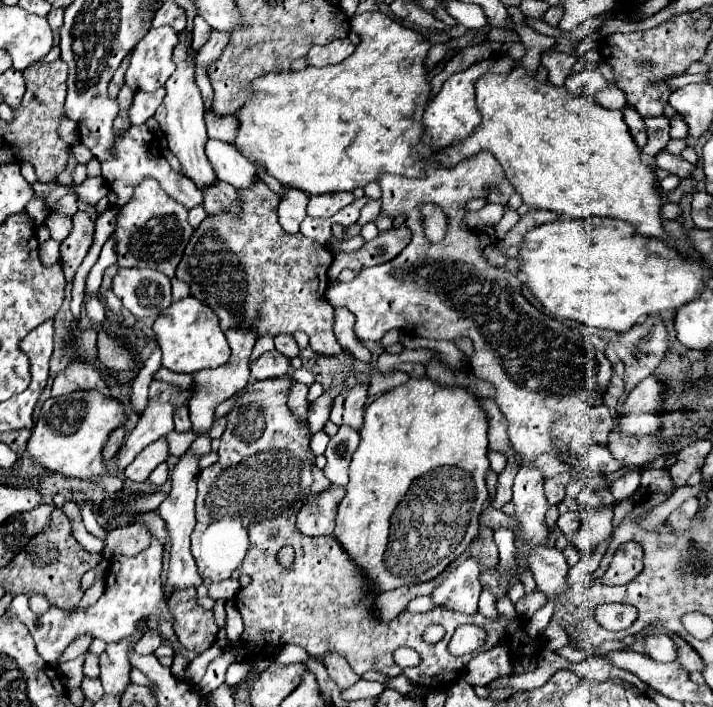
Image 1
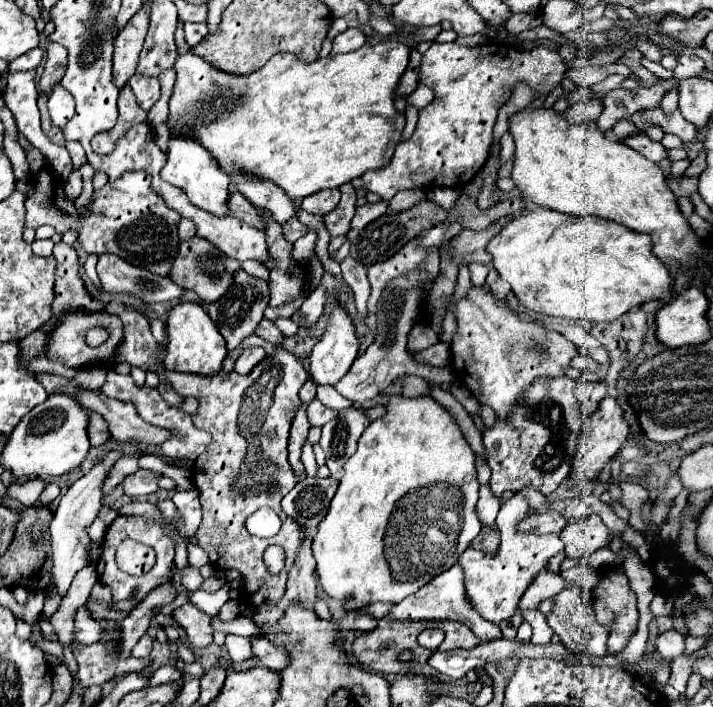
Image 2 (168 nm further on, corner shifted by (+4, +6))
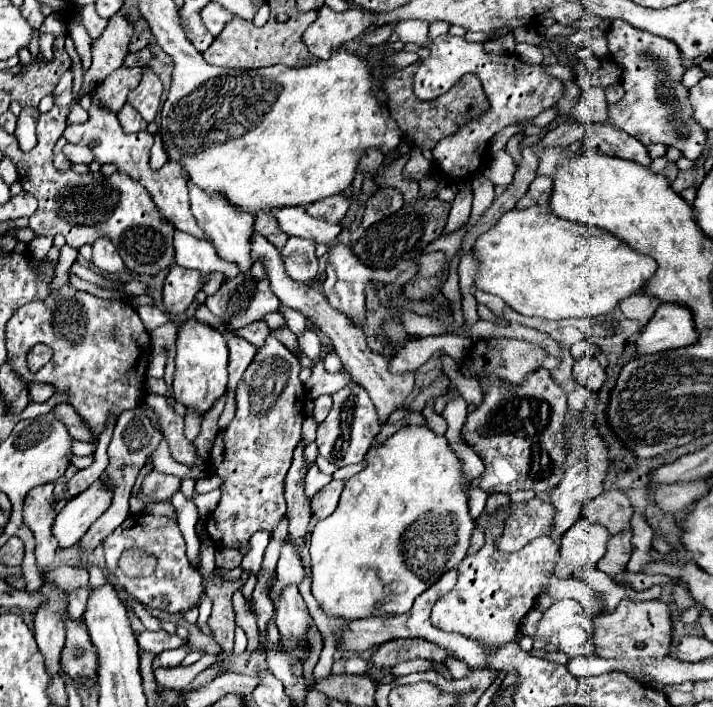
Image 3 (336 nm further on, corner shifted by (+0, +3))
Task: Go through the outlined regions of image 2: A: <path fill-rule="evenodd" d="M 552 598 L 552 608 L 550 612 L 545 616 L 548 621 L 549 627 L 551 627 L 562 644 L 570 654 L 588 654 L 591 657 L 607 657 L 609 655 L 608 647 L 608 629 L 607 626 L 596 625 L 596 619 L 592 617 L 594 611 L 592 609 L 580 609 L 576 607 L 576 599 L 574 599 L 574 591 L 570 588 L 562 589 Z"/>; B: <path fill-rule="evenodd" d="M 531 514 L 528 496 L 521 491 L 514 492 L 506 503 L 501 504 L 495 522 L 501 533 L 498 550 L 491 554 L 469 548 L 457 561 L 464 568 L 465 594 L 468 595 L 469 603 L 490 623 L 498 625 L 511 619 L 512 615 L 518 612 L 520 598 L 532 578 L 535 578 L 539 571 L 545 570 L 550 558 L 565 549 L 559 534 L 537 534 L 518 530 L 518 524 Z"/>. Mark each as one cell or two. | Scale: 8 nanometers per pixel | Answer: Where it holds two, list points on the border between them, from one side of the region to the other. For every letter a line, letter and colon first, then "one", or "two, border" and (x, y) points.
A: one
B: one

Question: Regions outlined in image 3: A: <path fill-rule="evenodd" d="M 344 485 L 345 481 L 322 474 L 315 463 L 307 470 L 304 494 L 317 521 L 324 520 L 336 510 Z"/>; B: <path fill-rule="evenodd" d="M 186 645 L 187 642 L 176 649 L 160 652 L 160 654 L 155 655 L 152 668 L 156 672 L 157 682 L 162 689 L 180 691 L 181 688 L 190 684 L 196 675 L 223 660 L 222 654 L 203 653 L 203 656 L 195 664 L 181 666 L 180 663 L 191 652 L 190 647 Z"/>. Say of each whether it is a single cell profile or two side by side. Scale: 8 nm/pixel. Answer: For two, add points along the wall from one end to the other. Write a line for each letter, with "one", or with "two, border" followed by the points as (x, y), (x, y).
A: two, border (332, 478), (311, 499), (310, 505)
B: two, border (180, 666), (159, 667), (156, 671)

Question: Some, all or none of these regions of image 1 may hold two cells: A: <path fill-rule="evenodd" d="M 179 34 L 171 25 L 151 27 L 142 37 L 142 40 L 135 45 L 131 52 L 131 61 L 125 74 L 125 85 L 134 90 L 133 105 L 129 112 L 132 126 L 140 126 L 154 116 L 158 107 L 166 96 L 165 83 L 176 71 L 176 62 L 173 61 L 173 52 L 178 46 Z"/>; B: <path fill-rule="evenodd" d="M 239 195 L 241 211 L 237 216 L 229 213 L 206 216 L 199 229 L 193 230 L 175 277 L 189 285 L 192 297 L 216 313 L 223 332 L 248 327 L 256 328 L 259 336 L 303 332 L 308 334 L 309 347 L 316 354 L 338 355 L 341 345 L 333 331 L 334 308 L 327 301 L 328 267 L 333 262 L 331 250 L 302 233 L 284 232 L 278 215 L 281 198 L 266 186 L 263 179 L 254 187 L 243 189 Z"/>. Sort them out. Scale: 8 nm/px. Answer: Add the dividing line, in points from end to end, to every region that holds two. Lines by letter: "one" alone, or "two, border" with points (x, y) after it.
A: two, border (164, 87), (160, 86), (152, 91), (140, 90), (135, 92)
B: one

